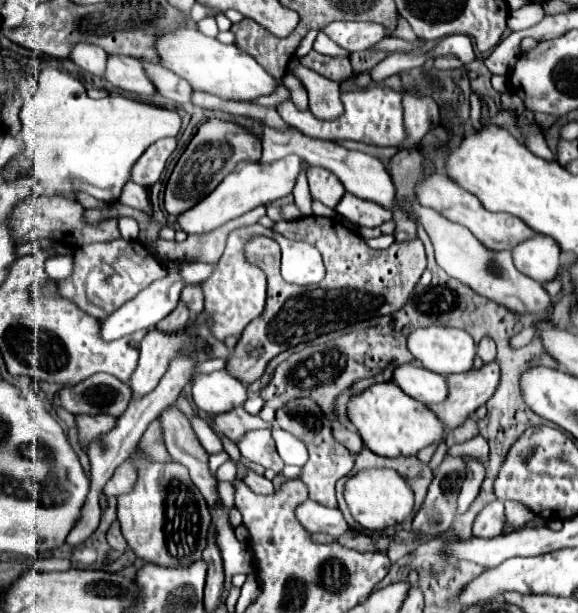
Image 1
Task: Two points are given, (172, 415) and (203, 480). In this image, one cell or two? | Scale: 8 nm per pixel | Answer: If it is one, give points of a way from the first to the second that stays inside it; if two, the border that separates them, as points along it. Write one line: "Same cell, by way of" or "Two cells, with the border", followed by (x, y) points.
Same cell, by way of (173, 448), (194, 470), (201, 481)

